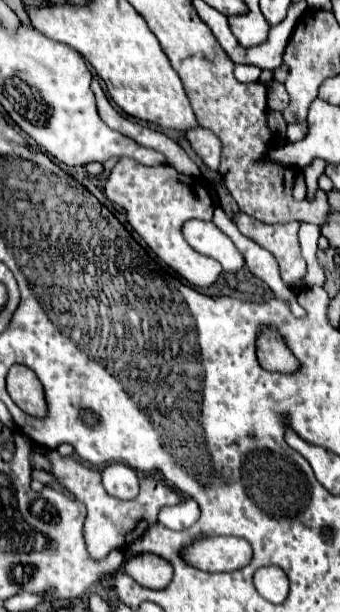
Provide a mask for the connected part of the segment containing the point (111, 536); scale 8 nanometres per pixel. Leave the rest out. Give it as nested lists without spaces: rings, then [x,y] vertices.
[[[46,451],[46,457],[52,465],[50,473],[54,475],[54,479],[64,489],[68,489],[80,503],[84,503],[88,509],[88,517],[84,523],[84,541],[86,541],[90,559],[94,559],[94,561],[102,561],[112,551],[124,549],[130,543],[134,543],[136,539],[140,539],[144,535],[144,531],[158,521],[158,511],[162,507],[176,505],[180,501],[180,495],[172,487],[168,487],[166,483],[156,481],[152,477],[140,477],[138,497],[134,497],[132,501],[120,501],[116,497],[110,497],[104,491],[104,487],[100,483],[100,471],[84,465],[78,459],[62,457],[58,451]]]

